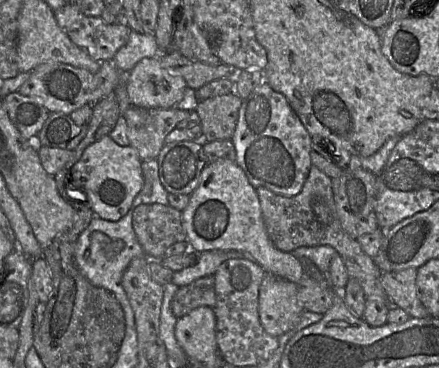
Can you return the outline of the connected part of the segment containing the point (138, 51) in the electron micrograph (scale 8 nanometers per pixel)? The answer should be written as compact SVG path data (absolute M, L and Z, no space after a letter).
M131 30L127 43L117 51L113 63L121 72L128 73L140 60L160 55L154 33L138 33Z

